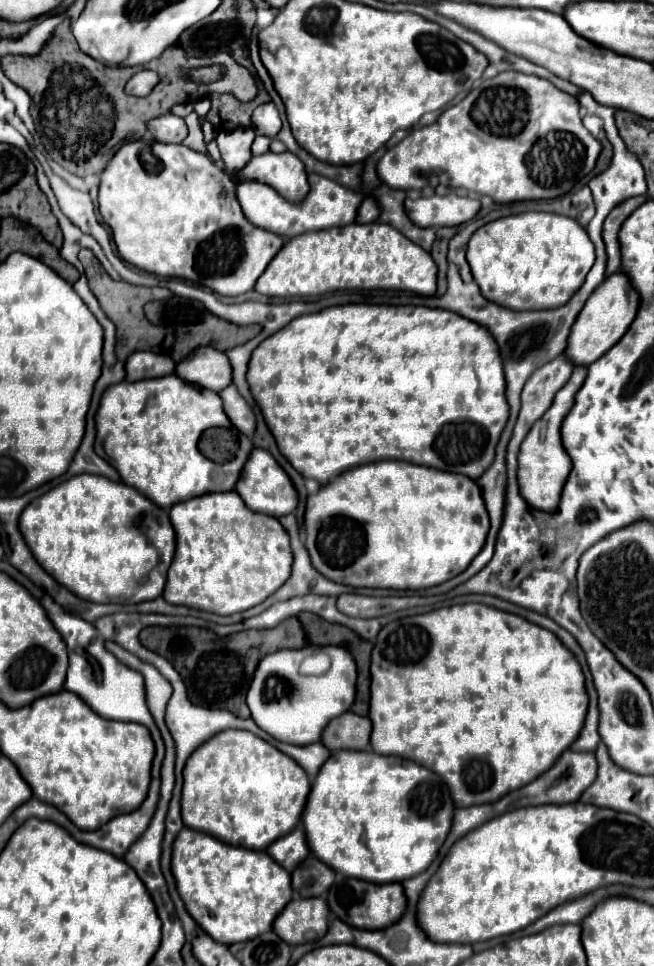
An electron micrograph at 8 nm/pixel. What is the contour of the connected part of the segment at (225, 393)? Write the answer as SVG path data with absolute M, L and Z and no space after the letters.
M228 386L220 392L220 398L224 400L224 412L228 412L228 418L232 418L232 426L236 426L244 436L252 436L256 422L254 412L246 404L246 400L238 394L236 386Z

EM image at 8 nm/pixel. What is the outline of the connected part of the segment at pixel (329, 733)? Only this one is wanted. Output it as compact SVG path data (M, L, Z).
M344 712L340 718L328 722L322 734L322 744L336 752L336 750L366 750L370 742L372 724L366 716L358 716L354 712Z

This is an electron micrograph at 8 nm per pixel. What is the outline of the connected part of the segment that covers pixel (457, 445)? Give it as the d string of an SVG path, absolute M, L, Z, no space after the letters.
M346 304L346 306L330 306L326 310L304 314L294 318L288 326L266 338L254 352L248 362L248 386L252 390L254 402L260 408L280 454L304 476L314 478L320 484L326 484L330 478L342 474L360 464L376 462L376 460L402 460L418 466L428 466L444 472L464 474L468 478L480 478L494 462L494 448L498 444L500 432L508 420L508 402L504 396L504 372L502 360L498 354L498 346L484 326L470 322L468 318L440 308L426 306L386 306L386 304Z

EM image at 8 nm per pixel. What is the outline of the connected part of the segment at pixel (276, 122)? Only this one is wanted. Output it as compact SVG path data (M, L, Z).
M270 102L270 104L262 104L254 110L252 114L252 130L256 134L262 134L262 136L276 136L280 132L280 116L278 116L278 110L276 106Z

